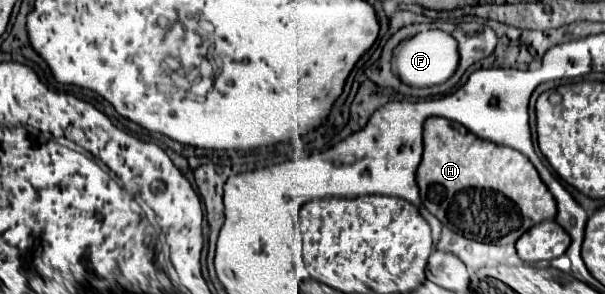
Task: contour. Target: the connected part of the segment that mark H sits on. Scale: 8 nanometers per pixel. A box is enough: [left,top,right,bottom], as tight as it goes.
[417,117,557,245]

